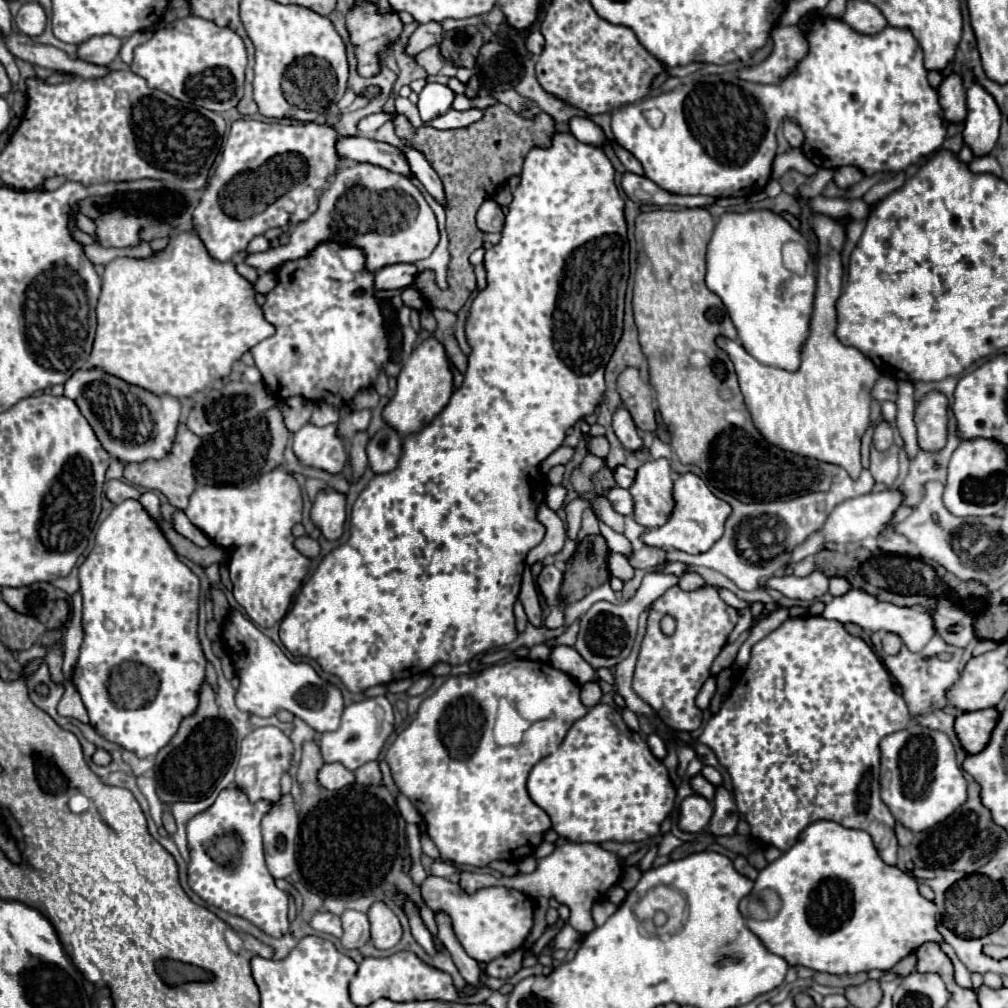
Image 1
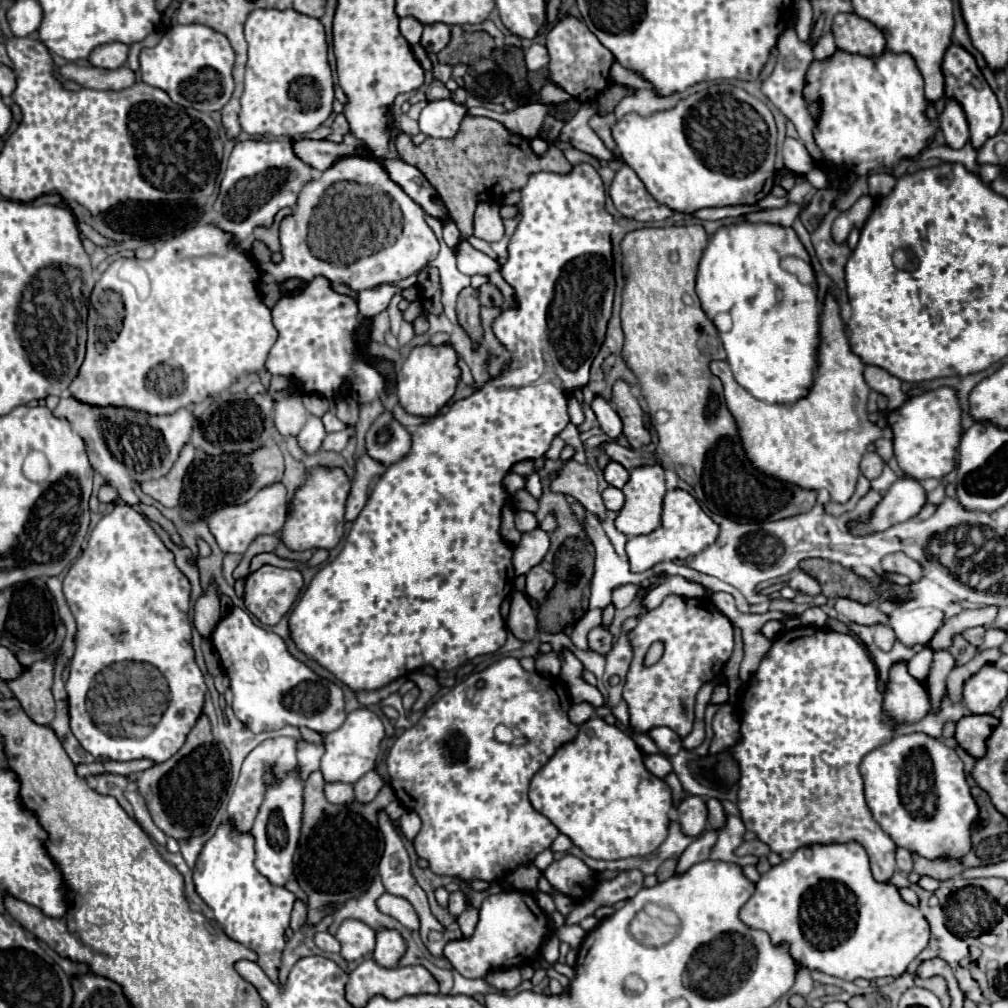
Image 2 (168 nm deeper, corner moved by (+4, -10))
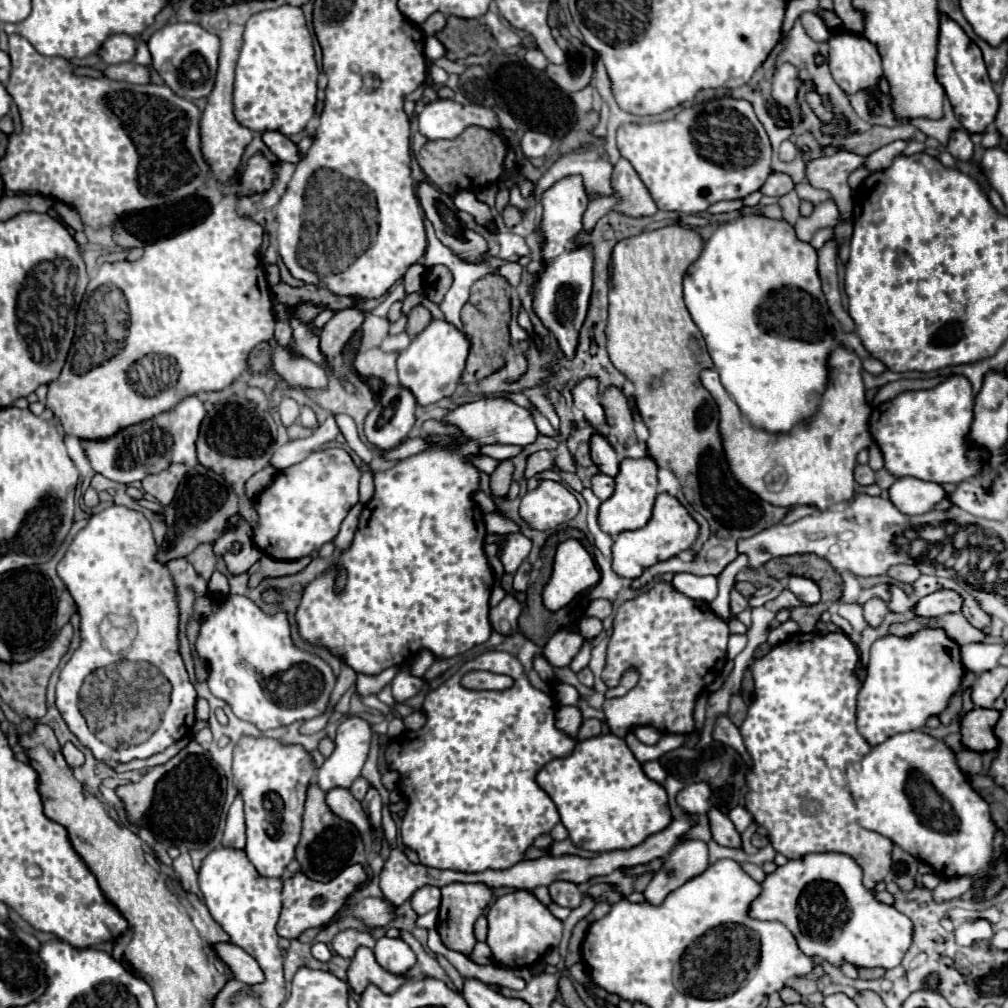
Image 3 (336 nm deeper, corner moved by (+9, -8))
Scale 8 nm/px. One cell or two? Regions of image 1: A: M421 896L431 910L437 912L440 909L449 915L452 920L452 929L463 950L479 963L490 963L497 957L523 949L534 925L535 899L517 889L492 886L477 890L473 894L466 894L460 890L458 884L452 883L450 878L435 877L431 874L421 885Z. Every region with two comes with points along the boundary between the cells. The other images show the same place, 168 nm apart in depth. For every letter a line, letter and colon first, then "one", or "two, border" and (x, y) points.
A: one

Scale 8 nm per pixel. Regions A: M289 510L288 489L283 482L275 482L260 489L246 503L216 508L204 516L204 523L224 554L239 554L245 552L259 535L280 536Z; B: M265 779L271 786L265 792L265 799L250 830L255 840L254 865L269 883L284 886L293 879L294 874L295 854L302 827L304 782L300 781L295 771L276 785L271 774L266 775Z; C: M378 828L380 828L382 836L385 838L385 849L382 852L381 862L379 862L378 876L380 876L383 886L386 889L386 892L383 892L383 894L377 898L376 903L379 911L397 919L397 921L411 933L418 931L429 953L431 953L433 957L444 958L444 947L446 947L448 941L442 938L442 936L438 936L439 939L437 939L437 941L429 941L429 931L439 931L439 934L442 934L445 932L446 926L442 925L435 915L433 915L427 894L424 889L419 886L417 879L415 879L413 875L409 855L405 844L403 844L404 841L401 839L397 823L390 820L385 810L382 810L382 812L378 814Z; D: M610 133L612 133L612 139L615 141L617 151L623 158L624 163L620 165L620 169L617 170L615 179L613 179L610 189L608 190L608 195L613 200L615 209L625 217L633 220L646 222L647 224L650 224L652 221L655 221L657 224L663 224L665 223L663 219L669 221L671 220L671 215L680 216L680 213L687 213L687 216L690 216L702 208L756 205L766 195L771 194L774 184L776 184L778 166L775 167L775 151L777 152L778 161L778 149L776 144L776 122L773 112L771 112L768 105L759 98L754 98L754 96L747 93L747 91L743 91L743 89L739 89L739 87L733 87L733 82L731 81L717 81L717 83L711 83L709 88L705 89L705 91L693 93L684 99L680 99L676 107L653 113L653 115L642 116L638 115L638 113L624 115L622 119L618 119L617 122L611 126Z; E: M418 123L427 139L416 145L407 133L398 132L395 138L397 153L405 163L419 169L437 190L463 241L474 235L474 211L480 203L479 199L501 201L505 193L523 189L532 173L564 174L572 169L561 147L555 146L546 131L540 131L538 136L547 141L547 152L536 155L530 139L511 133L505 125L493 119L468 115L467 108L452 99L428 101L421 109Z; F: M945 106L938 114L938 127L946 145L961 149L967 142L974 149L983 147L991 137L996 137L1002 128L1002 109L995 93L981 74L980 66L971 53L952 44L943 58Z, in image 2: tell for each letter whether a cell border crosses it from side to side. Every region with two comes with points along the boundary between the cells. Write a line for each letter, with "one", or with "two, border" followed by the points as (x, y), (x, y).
A: one
B: one
C: two, border (386, 892), (402, 896), (411, 905), (419, 919), (418, 930)
D: two, border (624, 163), (636, 174), (644, 188), (653, 197), (661, 204), (672, 208), (677, 214)
E: two, border (467, 115), (460, 121), (458, 131), (453, 136), (427, 137)
F: two, border (945, 98), (953, 98), (962, 109), (966, 118), (970, 141)

